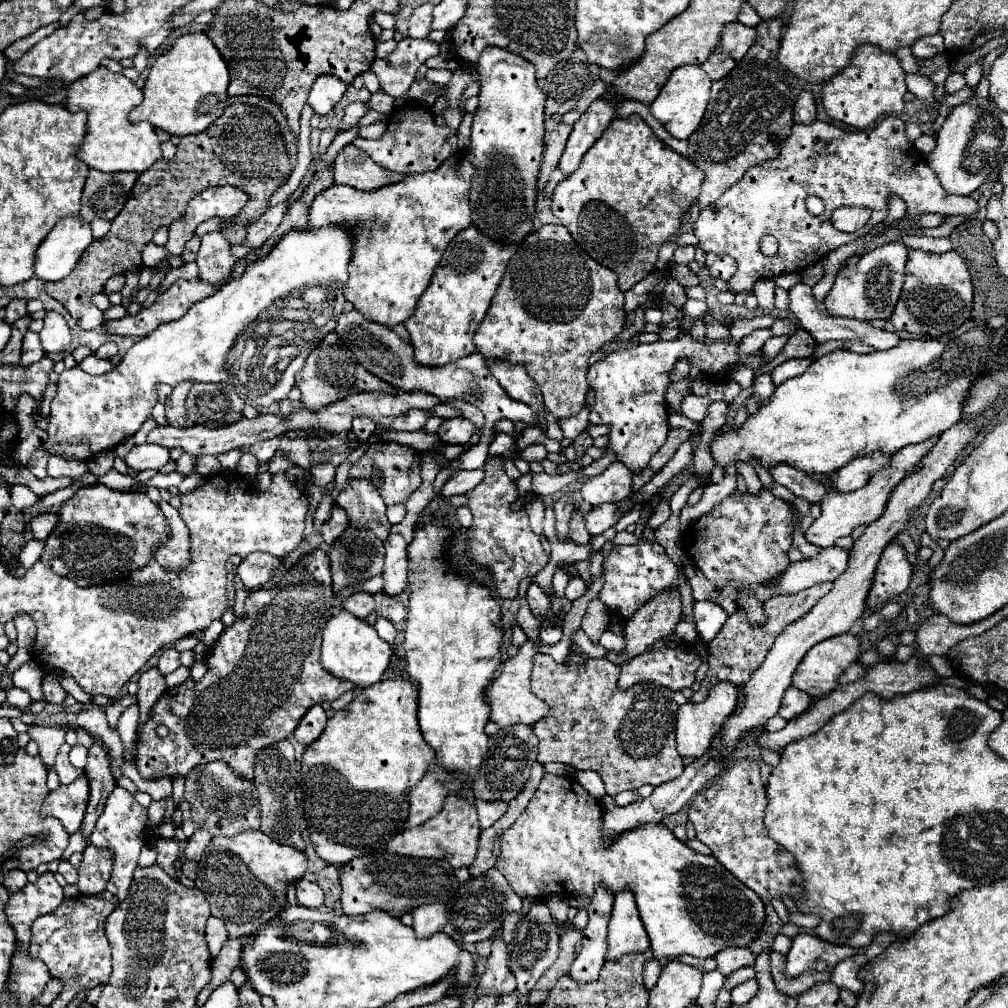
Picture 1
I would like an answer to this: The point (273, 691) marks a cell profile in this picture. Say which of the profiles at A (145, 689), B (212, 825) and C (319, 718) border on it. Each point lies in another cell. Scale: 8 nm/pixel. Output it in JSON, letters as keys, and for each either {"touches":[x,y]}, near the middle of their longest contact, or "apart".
{"A":{"touches":[153,706]},"B":{"touches":[224,762]},"C":{"touches":[303,715]}}

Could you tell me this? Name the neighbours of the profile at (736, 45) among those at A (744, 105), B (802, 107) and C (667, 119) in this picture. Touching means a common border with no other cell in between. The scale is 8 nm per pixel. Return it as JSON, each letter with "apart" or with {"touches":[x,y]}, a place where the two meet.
{"A":{"touches":[740,59]},"B":"apart","C":{"touches":[705,73]}}

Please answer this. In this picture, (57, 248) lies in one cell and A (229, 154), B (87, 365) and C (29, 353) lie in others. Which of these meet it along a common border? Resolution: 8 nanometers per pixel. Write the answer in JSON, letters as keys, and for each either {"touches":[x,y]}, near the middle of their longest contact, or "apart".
{"A":{"touches":[73,268]},"B":"apart","C":"apart"}

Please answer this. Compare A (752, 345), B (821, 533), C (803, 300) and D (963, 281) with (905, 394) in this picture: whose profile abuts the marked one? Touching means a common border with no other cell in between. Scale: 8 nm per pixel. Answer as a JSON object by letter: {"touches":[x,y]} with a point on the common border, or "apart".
{"A":"apart","B":{"touches":[915,443]},"C":{"touches":[890,347]},"D":{"touches":[939,337]}}

